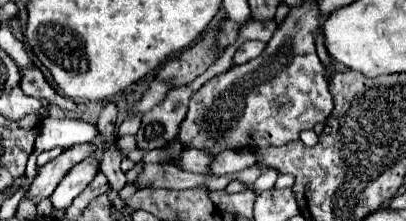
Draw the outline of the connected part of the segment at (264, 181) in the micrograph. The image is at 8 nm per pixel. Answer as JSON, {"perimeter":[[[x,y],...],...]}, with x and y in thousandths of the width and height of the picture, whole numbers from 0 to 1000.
{"perimeter":[[[658,769],[658,778],[648,778],[648,787],[613,842],[613,860],[667,860],[672,833],[677,833],[677,814],[682,814],[682,778]]]}

